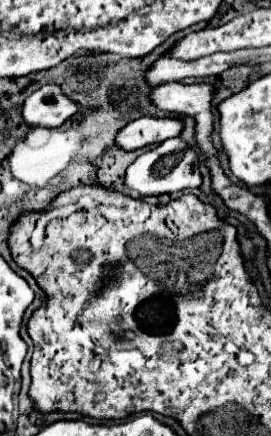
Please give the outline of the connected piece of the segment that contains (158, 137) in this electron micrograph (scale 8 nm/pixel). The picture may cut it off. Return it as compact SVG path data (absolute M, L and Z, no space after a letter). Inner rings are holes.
M141 117L131 121L117 133L117 145L121 149L133 151L153 143L163 143L165 139L177 137L183 131L183 121L179 117Z

